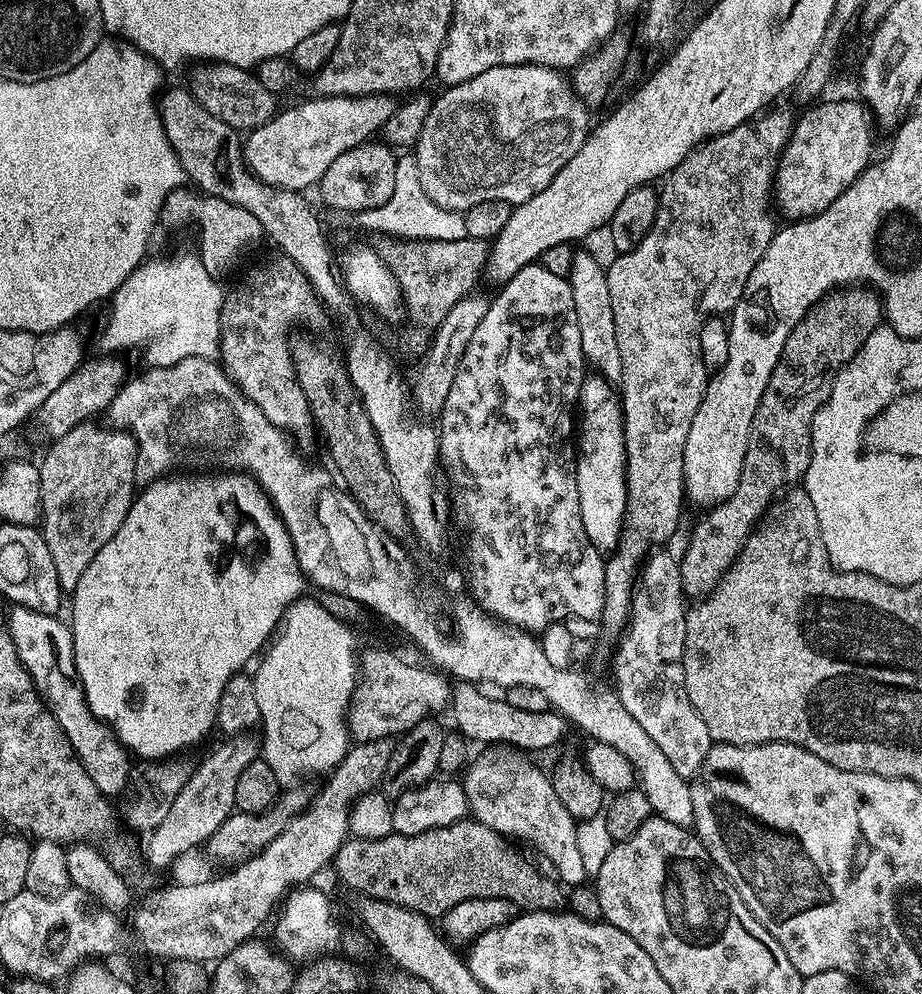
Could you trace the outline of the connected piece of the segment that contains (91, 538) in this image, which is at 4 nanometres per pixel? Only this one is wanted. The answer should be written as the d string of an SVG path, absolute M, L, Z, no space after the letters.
M100 422L79 424L62 434L62 438L51 441L44 461L38 464L41 474L38 524L46 550L54 558L60 587L68 594L78 586L78 578L90 566L94 554L122 526L138 488L135 440L121 429L96 423Z

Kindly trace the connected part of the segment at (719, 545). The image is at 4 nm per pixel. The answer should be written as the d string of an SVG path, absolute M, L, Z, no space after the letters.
M845 286L829 292L794 326L790 338L786 338L778 366L774 366L774 374L770 374L762 402L758 402L738 490L734 490L730 499L707 509L708 516L693 526L684 557L679 557L685 597L707 596L736 561L744 541L765 519L764 511L807 477L812 457L812 429L818 410L831 398L840 371L864 347L866 338L881 327L883 316L884 305L871 287Z

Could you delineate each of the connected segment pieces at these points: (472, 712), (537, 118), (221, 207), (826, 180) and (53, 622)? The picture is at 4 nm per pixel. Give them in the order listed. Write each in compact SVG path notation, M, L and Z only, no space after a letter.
M459 681L453 685L452 699L450 701L450 710L456 722L457 733L463 736L466 740L478 744L484 743L484 746L496 746L498 742L504 742L506 746L513 749L528 752L540 752L548 748L554 747L568 731L567 720L559 712L554 712L551 709L546 711L526 711L515 709L501 697L490 698L486 696L477 685L471 681Z
M537 64L498 66L494 70L486 70L482 74L478 74L478 78L470 78L461 84L445 87L443 91L444 93L440 97L437 95L433 99L430 114L426 114L426 123L422 125L422 134L418 134L414 155L418 164L418 182L421 184L426 198L446 211L465 213L470 206L478 206L478 202L490 202L491 200L501 200L515 206L534 198L534 194L546 190L546 186L550 186L554 174L558 174L558 170L562 170L562 166L566 166L566 162L570 162L570 158L574 158L574 154L578 154L582 142L588 137L590 131L589 105L585 104L579 94L572 89L571 79L563 71L555 68Z
M188 186L175 188L163 200L159 223L168 228L180 228L194 222L198 228L196 253L211 276L222 278L260 240L263 241L263 228L258 218L242 207L234 206L224 199L197 192Z
M859 99L827 100L813 103L809 107L813 108L801 120L799 117L795 121L792 136L776 167L774 204L788 218L822 214L822 210L846 191L873 159L874 117L868 105Z
M19 606L11 609L6 627L18 650L18 658L30 674L37 692L54 714L62 734L70 742L74 754L82 762L86 774L98 786L103 796L119 797L126 788L126 777L130 772L130 753L112 733L107 724L101 722L90 710L84 697L84 688L76 679L76 664L72 661L72 630L56 614L35 612Z

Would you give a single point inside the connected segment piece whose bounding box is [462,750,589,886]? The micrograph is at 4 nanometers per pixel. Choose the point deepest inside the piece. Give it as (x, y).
(509, 795)

